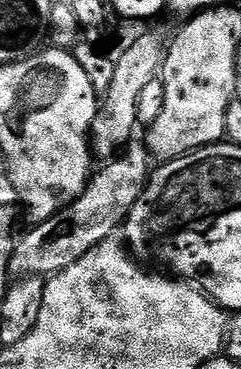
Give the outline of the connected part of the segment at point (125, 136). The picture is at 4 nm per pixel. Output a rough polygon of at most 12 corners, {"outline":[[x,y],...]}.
{"outline":[[139,36],[115,60],[91,123],[96,157],[132,143],[137,98],[160,75],[165,40]]}

